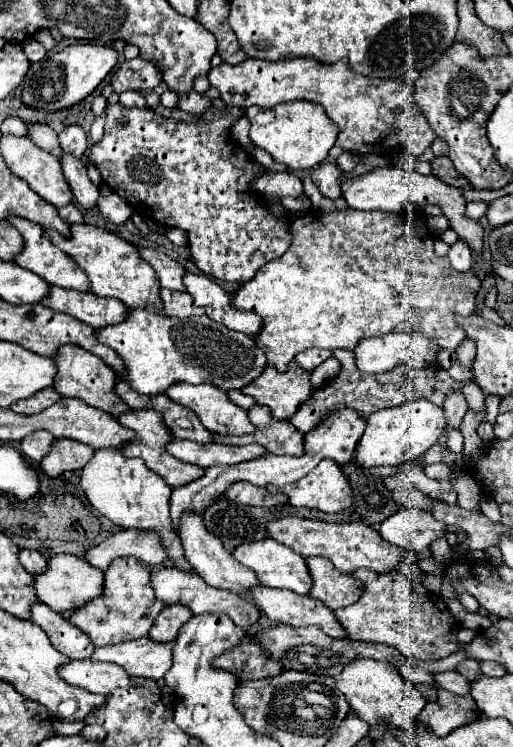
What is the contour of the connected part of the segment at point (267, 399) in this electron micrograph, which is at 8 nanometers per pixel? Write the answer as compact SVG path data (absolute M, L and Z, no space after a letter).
M291 362L289 370L283 374L273 366L267 366L261 378L241 392L253 396L263 406L269 406L275 420L289 420L297 408L311 398L309 372L297 362Z

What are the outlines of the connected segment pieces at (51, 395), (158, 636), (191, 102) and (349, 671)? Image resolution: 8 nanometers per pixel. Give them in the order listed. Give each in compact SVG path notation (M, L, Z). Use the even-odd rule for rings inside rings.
M47 388L47 390L39 390L37 394L33 394L31 398L25 398L25 400L19 400L15 404L11 404L11 410L17 412L17 414L39 414L43 412L45 408L49 408L51 404L55 404L61 396L57 394L57 390L53 388Z
M171 604L165 606L159 616L155 618L149 638L157 642L173 642L181 630L181 626L193 616L193 612L187 606L181 604Z
M189 90L189 92L181 94L179 100L177 100L177 108L179 108L179 110L189 112L189 114L199 114L199 116L201 116L209 106L211 106L211 100L205 98L203 94L195 92L195 90Z
M379 660L353 662L345 666L345 670L339 676L335 676L335 684L345 694L345 698L349 700L351 708L359 714L359 718L363 718L369 726L377 726L383 722L385 728L407 730L407 726L413 724L417 714L427 704L421 692L413 686L407 686L399 670L395 670L395 666L391 666L389 662Z

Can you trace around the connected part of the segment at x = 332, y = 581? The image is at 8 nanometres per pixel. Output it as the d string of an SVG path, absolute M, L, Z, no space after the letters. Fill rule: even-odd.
M307 558L307 566L313 578L309 596L325 602L331 610L351 606L363 594L363 584L351 574L339 572L329 558Z

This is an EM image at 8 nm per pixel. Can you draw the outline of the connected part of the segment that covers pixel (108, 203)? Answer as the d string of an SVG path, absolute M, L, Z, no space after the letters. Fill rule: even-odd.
M115 192L107 198L99 198L99 210L101 210L103 218L107 222L113 222L113 224L123 224L133 214L131 206Z

